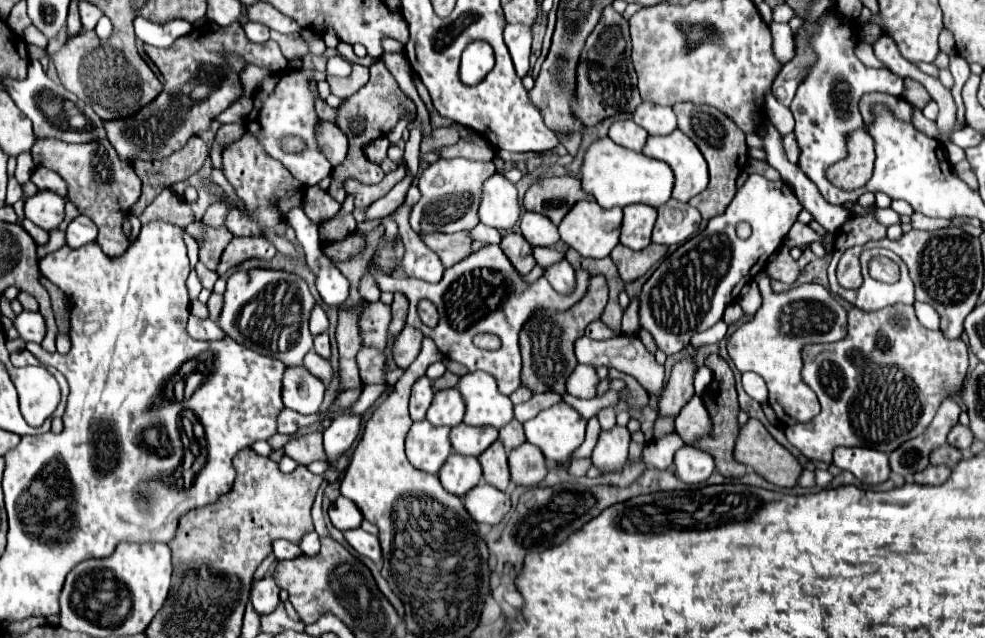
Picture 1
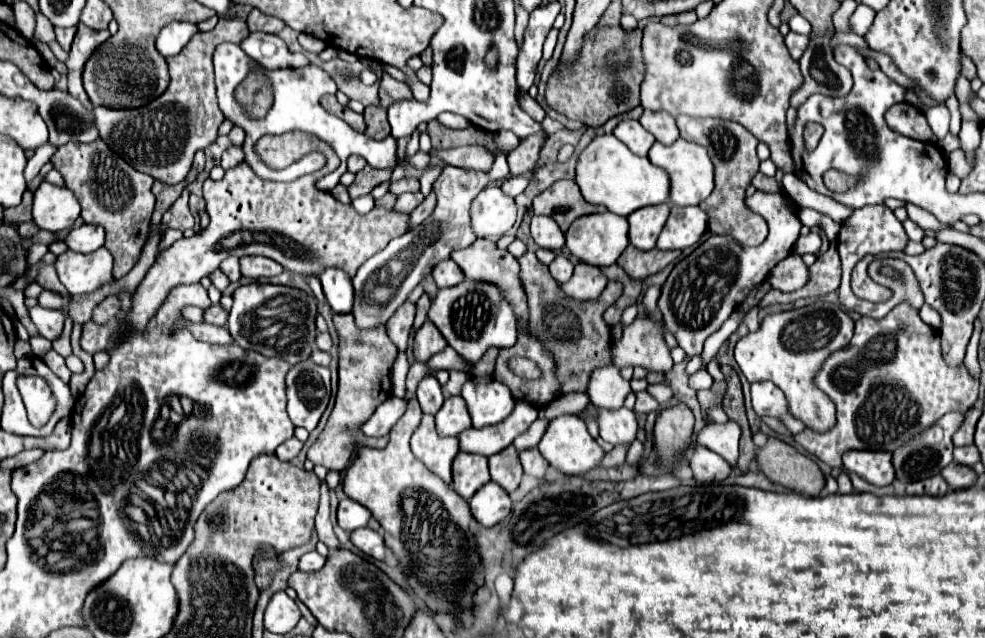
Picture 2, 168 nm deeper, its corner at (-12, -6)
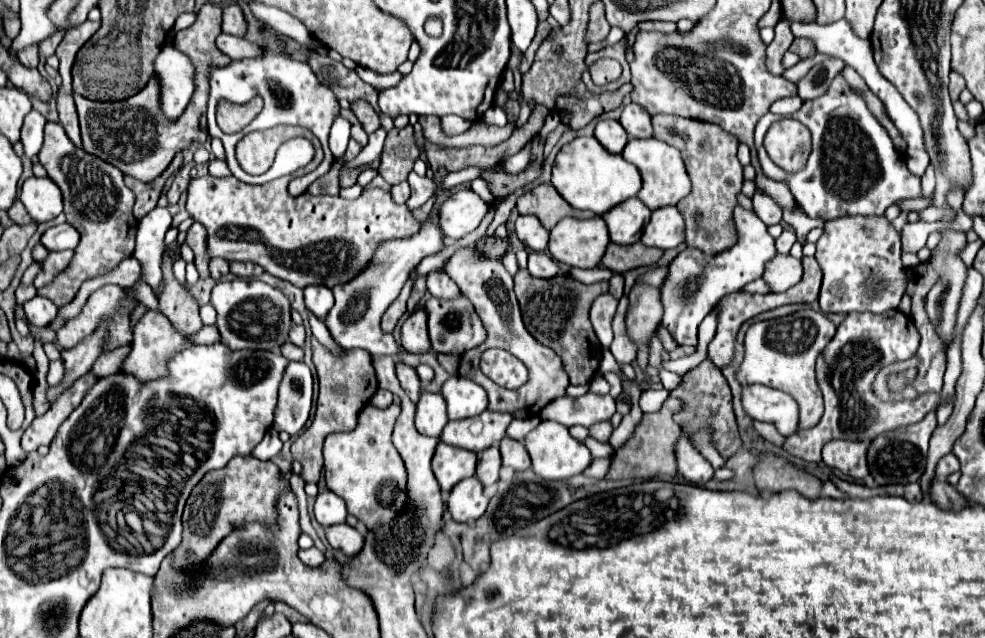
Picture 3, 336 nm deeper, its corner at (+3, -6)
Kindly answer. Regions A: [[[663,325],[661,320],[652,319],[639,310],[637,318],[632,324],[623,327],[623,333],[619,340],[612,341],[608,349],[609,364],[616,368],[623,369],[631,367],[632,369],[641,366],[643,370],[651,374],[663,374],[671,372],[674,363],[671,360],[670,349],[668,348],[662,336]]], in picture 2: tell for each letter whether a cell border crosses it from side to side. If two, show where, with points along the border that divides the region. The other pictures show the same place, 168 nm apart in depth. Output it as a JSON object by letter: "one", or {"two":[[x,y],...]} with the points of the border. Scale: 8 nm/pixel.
{"A":"one"}

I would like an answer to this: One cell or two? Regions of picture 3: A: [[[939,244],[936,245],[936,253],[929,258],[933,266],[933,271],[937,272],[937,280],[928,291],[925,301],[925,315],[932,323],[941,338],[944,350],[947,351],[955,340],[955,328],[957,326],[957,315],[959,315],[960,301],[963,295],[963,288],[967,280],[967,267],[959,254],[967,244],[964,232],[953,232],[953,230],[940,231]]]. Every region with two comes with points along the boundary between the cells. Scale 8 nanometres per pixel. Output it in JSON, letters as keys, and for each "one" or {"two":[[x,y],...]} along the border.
{"A":"one"}

